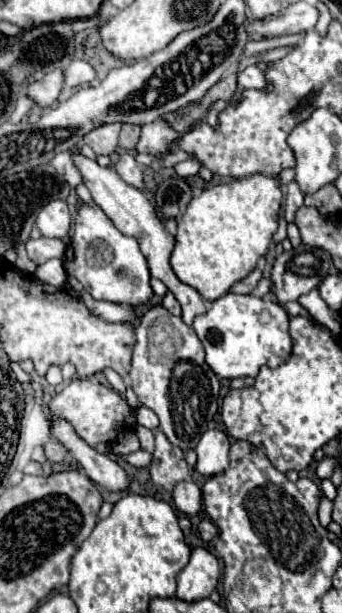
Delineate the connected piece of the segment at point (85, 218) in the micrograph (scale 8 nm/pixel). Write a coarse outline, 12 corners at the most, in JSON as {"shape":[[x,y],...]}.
{"shape":[[80,207],[64,267],[96,301],[144,305],[136,237]]}

